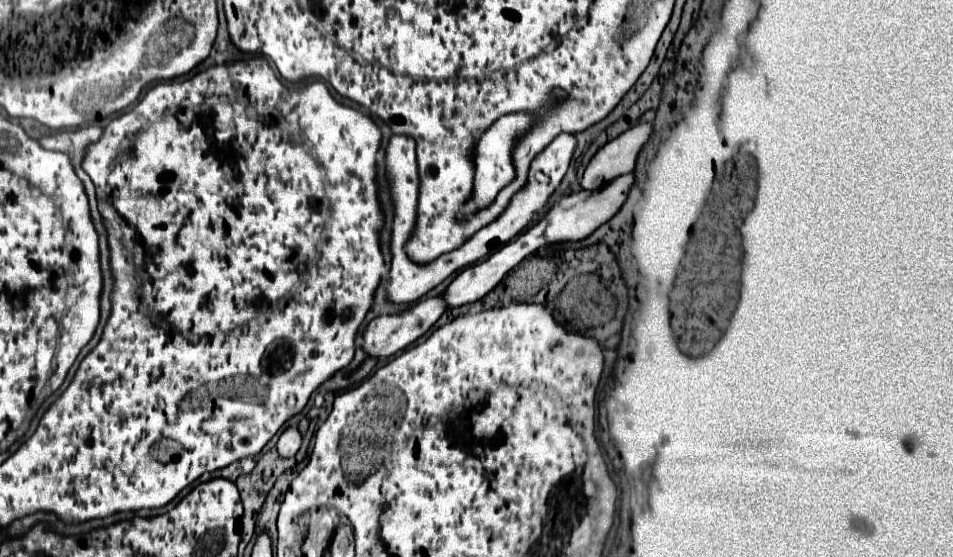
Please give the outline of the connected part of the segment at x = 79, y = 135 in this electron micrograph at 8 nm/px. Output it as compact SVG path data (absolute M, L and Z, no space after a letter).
M90 125L90 127L80 127L76 131L62 131L62 133L48 135L48 137L40 139L40 145L44 149L62 151L62 153L70 155L76 175L82 179L82 183L86 187L86 195L92 205L96 205L96 191L94 191L94 183L90 181L86 171L82 171L82 159L86 155L86 147L90 147L90 143L96 143L100 137L102 137L102 127Z

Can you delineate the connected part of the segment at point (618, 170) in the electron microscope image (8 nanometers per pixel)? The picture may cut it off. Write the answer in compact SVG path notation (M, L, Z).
M638 123L614 141L606 143L586 167L580 181L582 189L598 189L624 173L632 173L642 147L652 137L652 131L652 123Z

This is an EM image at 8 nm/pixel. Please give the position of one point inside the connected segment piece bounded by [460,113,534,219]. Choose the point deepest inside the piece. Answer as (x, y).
(493, 169)

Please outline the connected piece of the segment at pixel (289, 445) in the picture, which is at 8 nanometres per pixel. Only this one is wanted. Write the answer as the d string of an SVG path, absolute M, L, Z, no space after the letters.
M290 425L290 427L286 427L286 429L282 431L276 447L278 447L278 453L280 453L282 457L292 457L292 455L296 455L296 451L300 449L300 443L302 443L302 435L300 435L298 427L296 427L296 425Z

